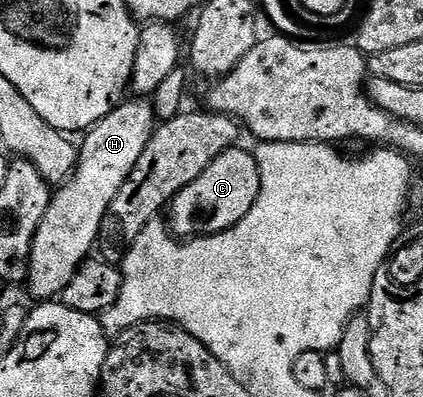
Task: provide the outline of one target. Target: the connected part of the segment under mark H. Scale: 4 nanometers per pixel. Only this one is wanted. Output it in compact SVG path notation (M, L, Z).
M128 98L88 129L84 145L81 143L78 148L76 171L53 191L50 206L34 234L26 288L37 296L37 301L55 301L81 264L93 255L110 202L122 190L122 182L142 158L142 150L146 150L146 142L157 127L151 99Z

